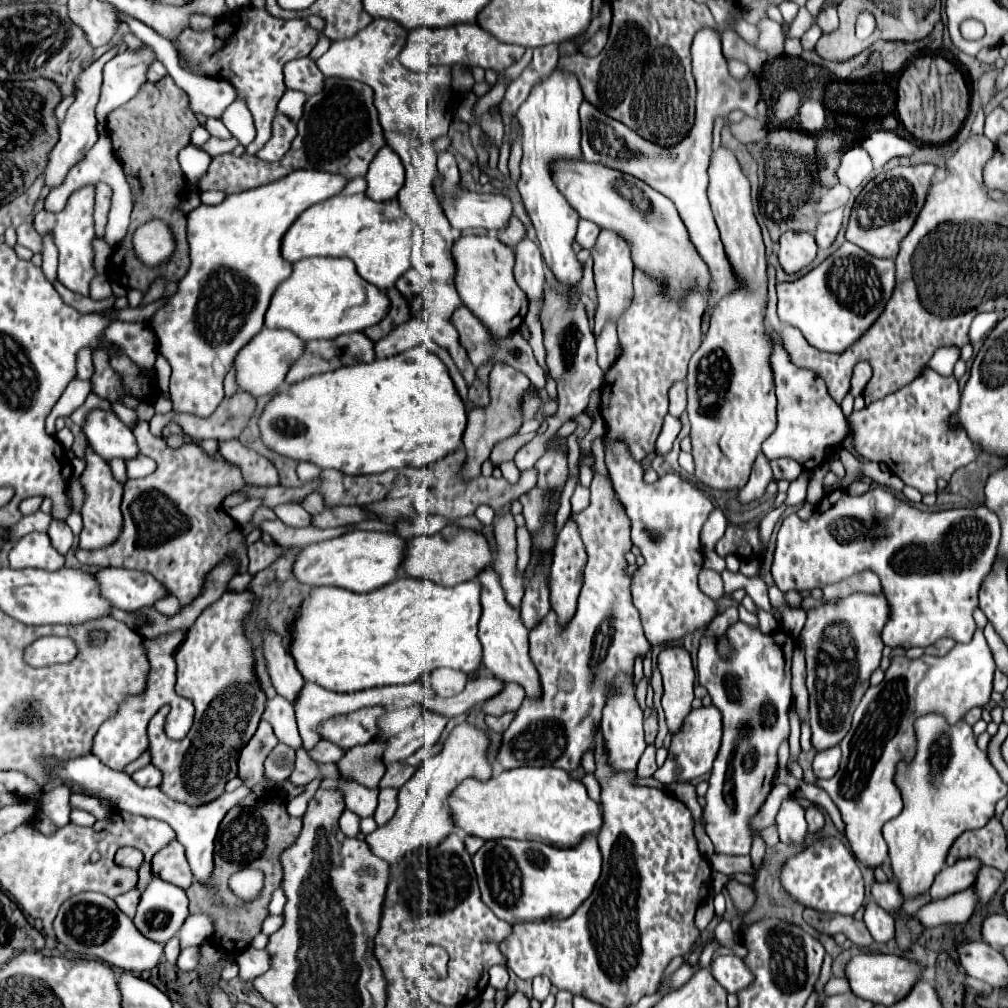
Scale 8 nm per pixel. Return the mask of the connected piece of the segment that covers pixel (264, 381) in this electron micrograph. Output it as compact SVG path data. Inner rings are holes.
M263 328L235 358L239 388L255 396L277 392L283 386L289 368L293 366L293 362L297 362L297 358L303 356L303 352L305 352L305 342L297 334L289 330Z

